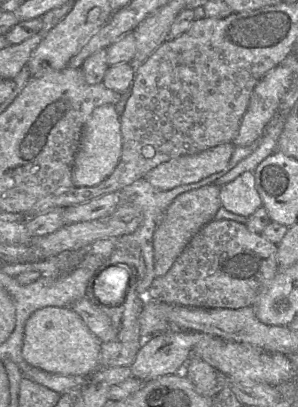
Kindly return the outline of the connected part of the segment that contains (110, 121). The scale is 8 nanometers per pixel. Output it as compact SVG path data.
M106 104L94 109L84 125L81 142L72 168L74 187L92 187L101 183L115 169L121 155L122 137L115 106Z

